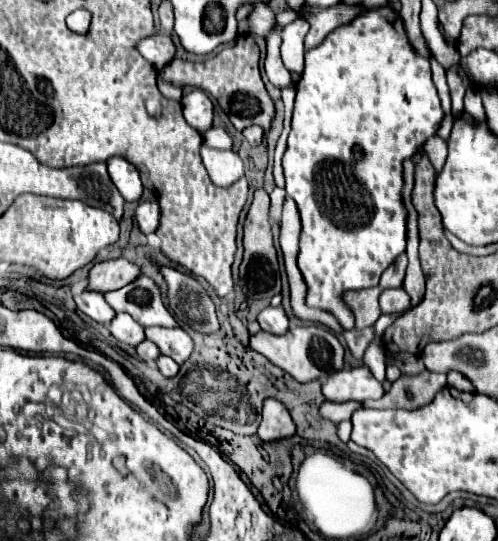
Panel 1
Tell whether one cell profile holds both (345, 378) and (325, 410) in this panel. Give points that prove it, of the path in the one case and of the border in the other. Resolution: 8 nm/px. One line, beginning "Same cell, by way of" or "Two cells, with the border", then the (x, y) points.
Two cells, with the border (325, 400), (340, 403), (343, 403), (344, 401), (361, 402)

